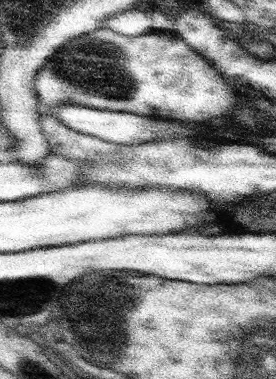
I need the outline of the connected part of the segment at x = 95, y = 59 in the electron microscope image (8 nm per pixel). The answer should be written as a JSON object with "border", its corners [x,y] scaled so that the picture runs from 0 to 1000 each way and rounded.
{"border":[[[362,77],[337,87],[293,92],[286,100],[261,103],[257,111],[239,111],[196,145],[188,156],[174,156],[167,172],[156,172],[134,193],[130,206],[130,243],[138,243],[141,290],[152,306],[163,306],[192,282],[225,282],[228,277],[290,277],[312,282],[341,282],[341,288],[370,288],[399,293],[446,293],[464,298],[500,298],[500,303],[529,303],[576,317],[652,317],[652,319],[699,319],[710,325],[739,325],[754,319],[783,322],[822,309],[844,288],[862,282],[862,272],[877,261],[859,251],[841,227],[819,222],[808,198],[717,135],[703,135],[685,113],[674,113],[638,82],[565,84],[547,82],[500,92],[500,98],[464,98],[417,87],[406,77]]]}

